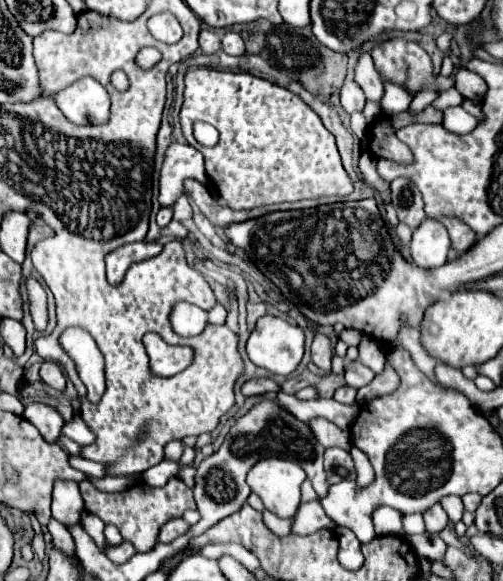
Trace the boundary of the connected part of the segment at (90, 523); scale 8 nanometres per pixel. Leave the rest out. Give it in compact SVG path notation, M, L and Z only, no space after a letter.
M83 511L83 515L81 515L81 525L83 525L83 529L93 537L93 541L95 541L101 549L107 545L105 537L103 537L103 527L105 527L105 523L103 523L97 515L91 515L89 511Z

